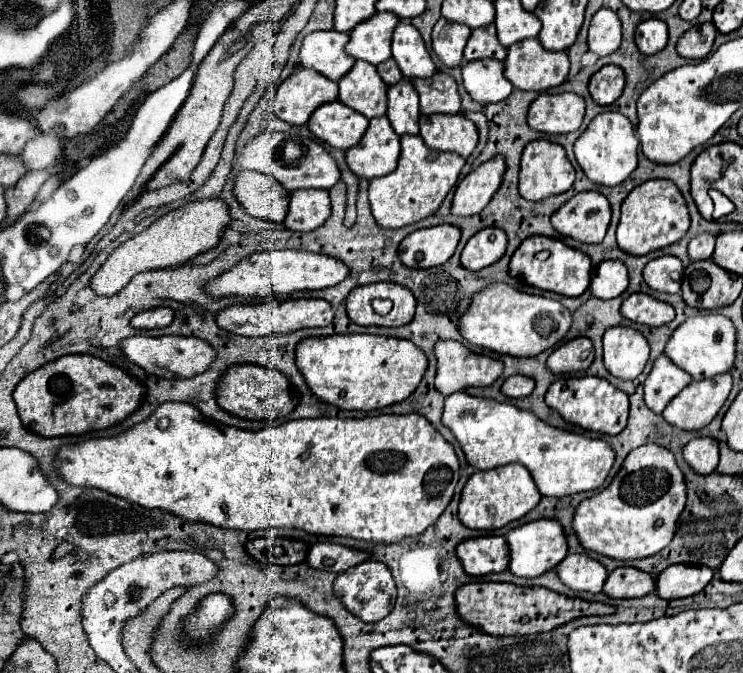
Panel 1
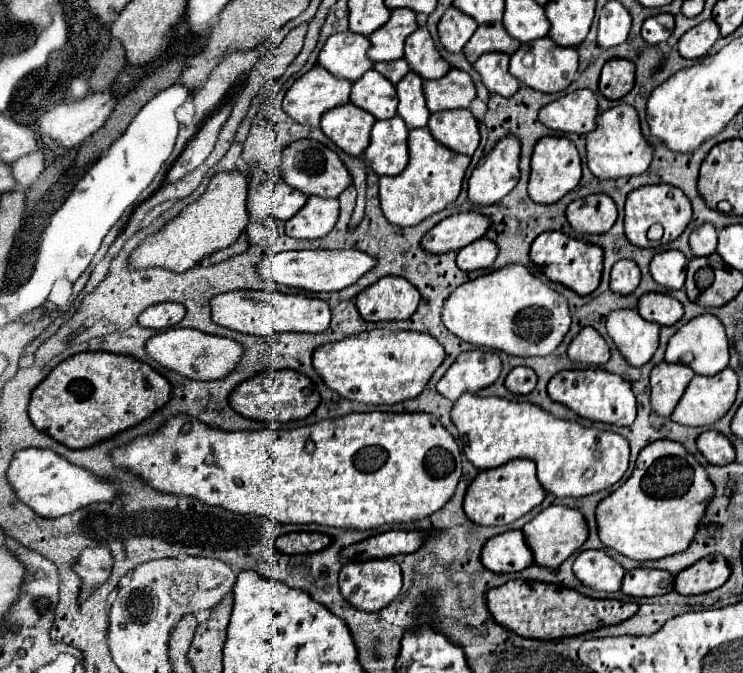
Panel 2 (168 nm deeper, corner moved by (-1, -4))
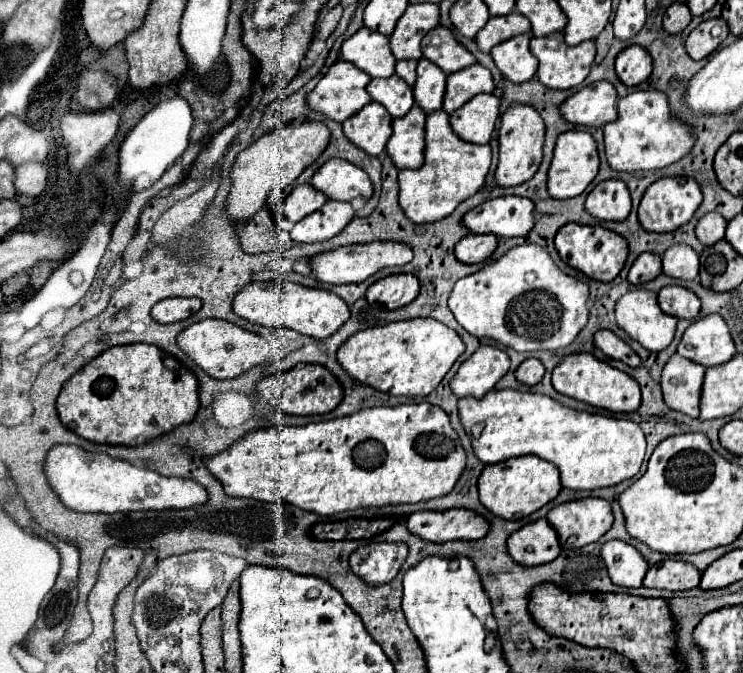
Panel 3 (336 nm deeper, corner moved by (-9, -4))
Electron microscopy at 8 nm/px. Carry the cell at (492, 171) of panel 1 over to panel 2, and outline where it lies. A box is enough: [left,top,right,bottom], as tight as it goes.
[467,139,519,205]

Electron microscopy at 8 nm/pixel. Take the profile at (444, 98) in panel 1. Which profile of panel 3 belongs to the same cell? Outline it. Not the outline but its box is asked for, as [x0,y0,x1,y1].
[443,63,495,113]

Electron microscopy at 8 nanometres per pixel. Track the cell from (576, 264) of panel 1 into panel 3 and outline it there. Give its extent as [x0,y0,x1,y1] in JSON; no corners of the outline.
[555,225,629,283]

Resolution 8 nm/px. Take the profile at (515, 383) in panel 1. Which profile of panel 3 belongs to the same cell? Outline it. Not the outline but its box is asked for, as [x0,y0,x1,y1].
[515,359,545,385]

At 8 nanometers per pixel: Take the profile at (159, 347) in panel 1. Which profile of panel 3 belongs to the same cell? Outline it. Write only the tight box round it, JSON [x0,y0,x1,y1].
[177,319,271,379]

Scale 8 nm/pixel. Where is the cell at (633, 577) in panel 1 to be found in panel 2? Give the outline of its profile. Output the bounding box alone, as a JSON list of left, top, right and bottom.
[621,569,673,597]

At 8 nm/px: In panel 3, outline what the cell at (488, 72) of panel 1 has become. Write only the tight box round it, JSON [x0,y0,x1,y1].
[491,33,539,83]

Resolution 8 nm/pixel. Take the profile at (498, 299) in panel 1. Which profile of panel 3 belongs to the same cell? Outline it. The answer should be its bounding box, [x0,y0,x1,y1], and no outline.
[449,245,589,351]

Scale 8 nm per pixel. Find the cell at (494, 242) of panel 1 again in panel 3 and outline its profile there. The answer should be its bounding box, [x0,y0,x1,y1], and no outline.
[455,233,497,263]

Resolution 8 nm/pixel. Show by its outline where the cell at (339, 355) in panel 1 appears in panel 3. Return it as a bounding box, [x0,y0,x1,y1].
[337,317,465,397]

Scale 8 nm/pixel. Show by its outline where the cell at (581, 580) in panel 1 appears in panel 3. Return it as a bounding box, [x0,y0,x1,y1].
[601,539,649,587]

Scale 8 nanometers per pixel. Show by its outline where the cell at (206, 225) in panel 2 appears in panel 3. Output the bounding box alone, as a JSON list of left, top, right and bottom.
[227,121,331,221]

